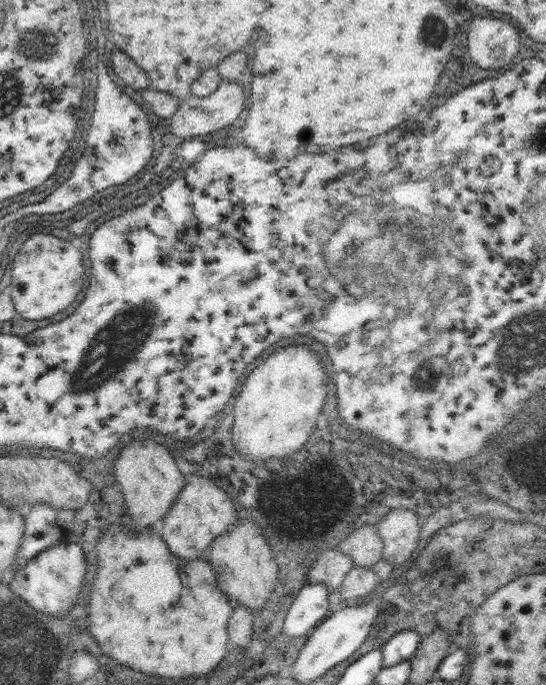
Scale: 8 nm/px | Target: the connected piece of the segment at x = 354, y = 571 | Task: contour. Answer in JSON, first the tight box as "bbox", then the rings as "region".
{"bbox":[337,568,379,608],"region":[[[351,568],[337,590],[341,606],[353,608],[361,602],[361,598],[369,596],[375,590],[375,586],[379,586],[379,578],[369,568]]]}

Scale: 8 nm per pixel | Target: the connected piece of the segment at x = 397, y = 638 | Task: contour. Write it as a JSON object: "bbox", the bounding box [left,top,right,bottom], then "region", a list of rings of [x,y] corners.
{"bbox":[381,632,421,668],"region":[[[399,632],[387,640],[387,644],[381,650],[383,660],[381,668],[393,668],[401,662],[409,662],[413,654],[417,652],[417,646],[421,644],[421,638],[417,632]]]}

